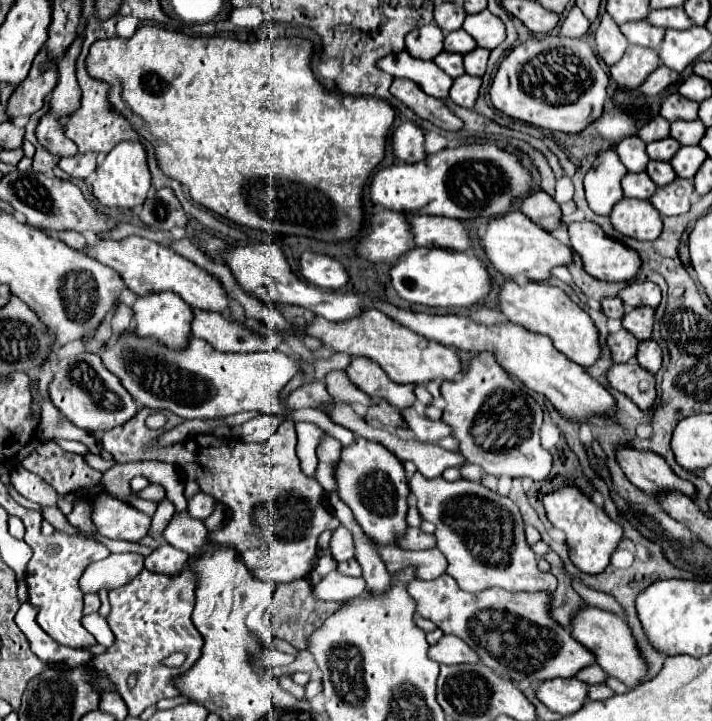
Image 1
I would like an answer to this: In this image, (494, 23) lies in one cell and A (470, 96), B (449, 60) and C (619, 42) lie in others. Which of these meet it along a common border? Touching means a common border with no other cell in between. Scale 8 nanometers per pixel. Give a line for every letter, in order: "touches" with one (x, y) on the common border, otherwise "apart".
A: apart
B: apart
C: apart

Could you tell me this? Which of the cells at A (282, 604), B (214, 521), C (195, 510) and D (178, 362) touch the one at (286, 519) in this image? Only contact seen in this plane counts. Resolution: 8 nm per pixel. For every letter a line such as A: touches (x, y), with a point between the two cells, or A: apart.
A: touches (292, 580)
B: touches (225, 519)
C: touches (209, 494)
D: touches (174, 414)

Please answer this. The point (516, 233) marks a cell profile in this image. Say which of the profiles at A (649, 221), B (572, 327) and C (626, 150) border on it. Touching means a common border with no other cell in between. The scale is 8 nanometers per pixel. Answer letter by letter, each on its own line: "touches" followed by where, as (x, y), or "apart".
A: apart
B: touches (534, 280)
C: apart

